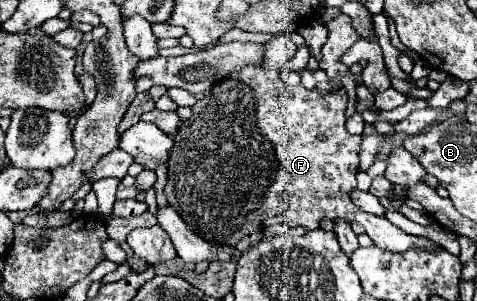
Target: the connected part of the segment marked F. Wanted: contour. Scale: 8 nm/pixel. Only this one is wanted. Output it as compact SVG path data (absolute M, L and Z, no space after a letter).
M287 32L283 34L277 34L277 44L267 44L267 50L265 50L265 62L261 68L255 68L255 66L247 66L243 68L243 72L239 72L239 76L235 78L229 78L229 80L223 80L223 82L217 82L211 90L211 96L209 98L203 98L199 102L195 102L193 106L193 116L189 120L185 120L181 126L179 126L179 132L175 136L175 144L171 148L171 156L169 156L169 182L165 186L165 196L169 200L169 204L173 208L177 208L181 212L181 216L185 218L185 222L197 230L199 236L203 236L205 240L211 240L215 244L229 244L229 246L235 246L243 236L251 234L251 232L257 232L257 230L263 230L271 224L289 224L291 228L297 228L297 226L303 226L307 230L317 230L319 228L319 220L321 218L345 218L349 222L357 222L361 224L365 230L367 230L367 236L377 244L377 246L383 246L383 250L391 250L391 252L405 252L407 248L411 246L423 246L423 248L435 248L435 242L431 242L429 238L421 238L421 236L411 236L407 232L403 232L401 228L393 226L385 216L375 216L375 214L367 214L363 210L359 210L351 198L349 198L349 192L357 186L355 182L355 174L359 172L359 146L361 146L361 136L351 136L345 128L345 108L347 108L347 92L345 90L307 90L307 88L299 88L299 86L289 86L289 84L283 84L281 80L281 68L287 60L291 60L297 52L297 46L293 44L291 36Z

